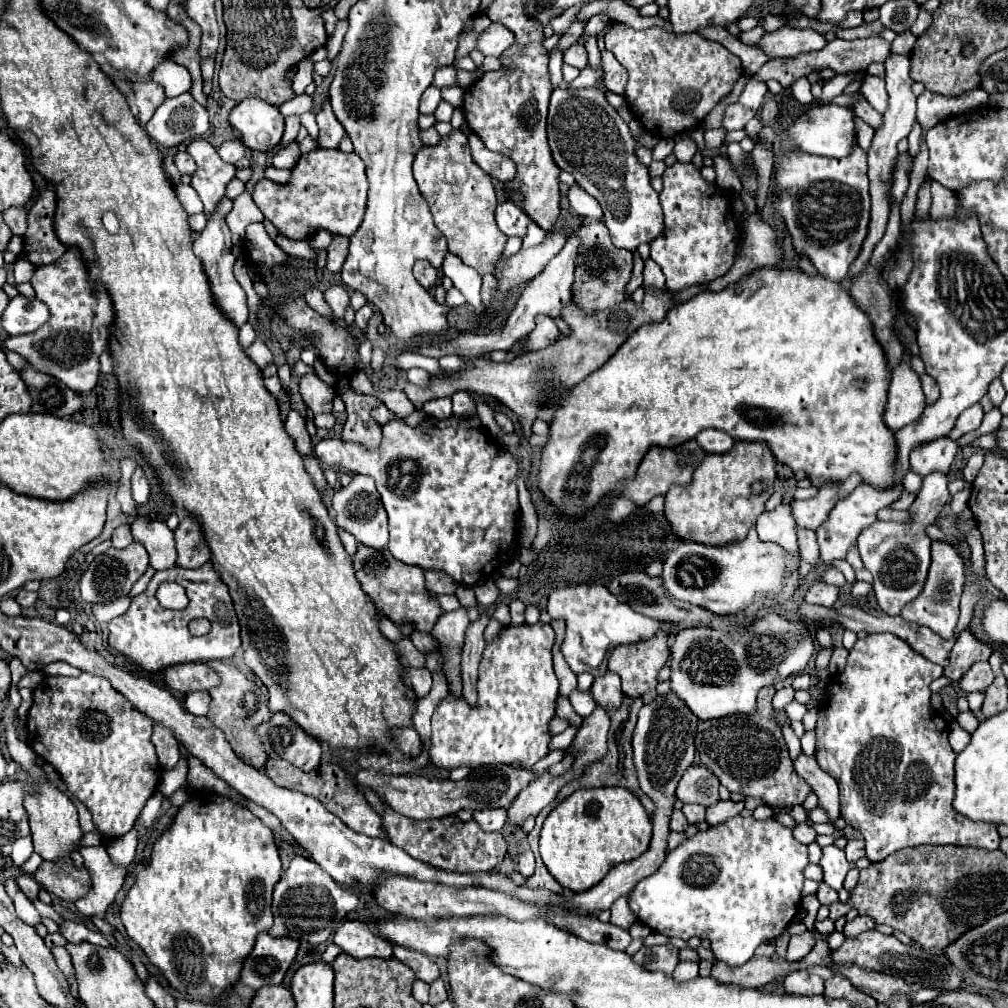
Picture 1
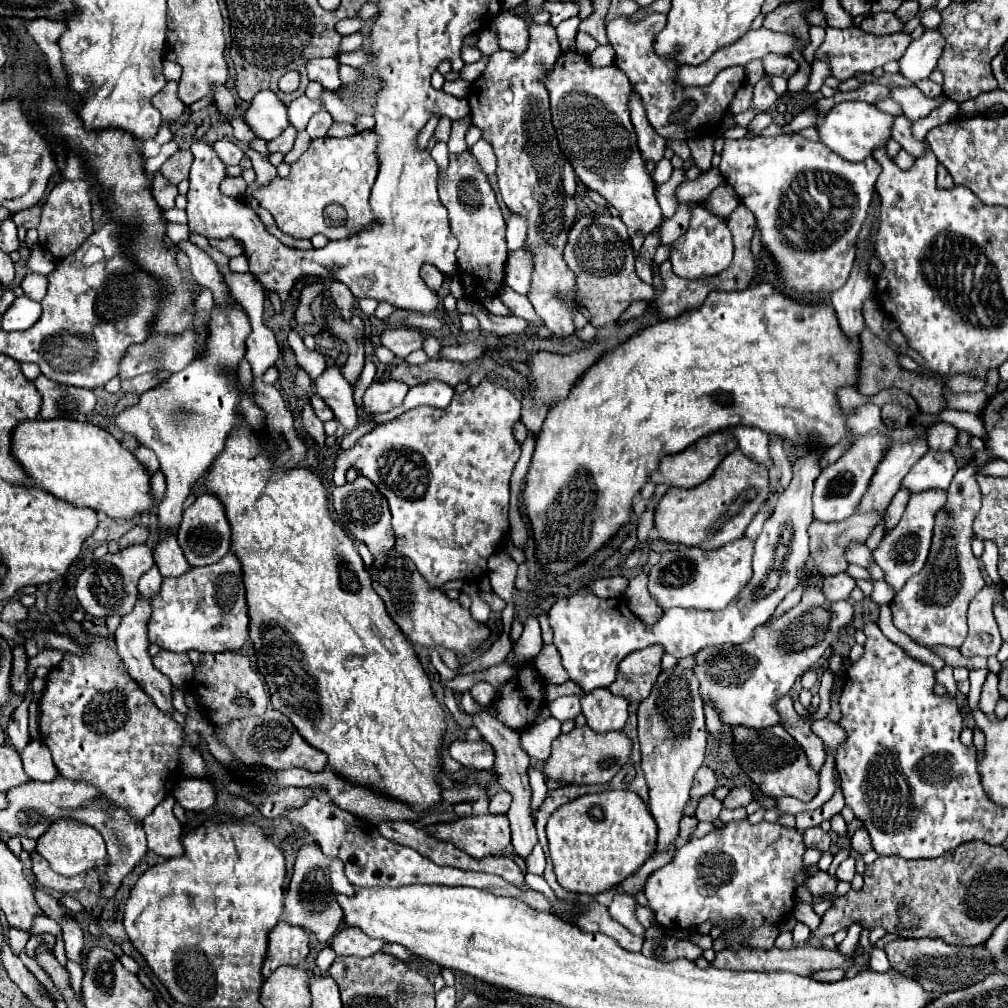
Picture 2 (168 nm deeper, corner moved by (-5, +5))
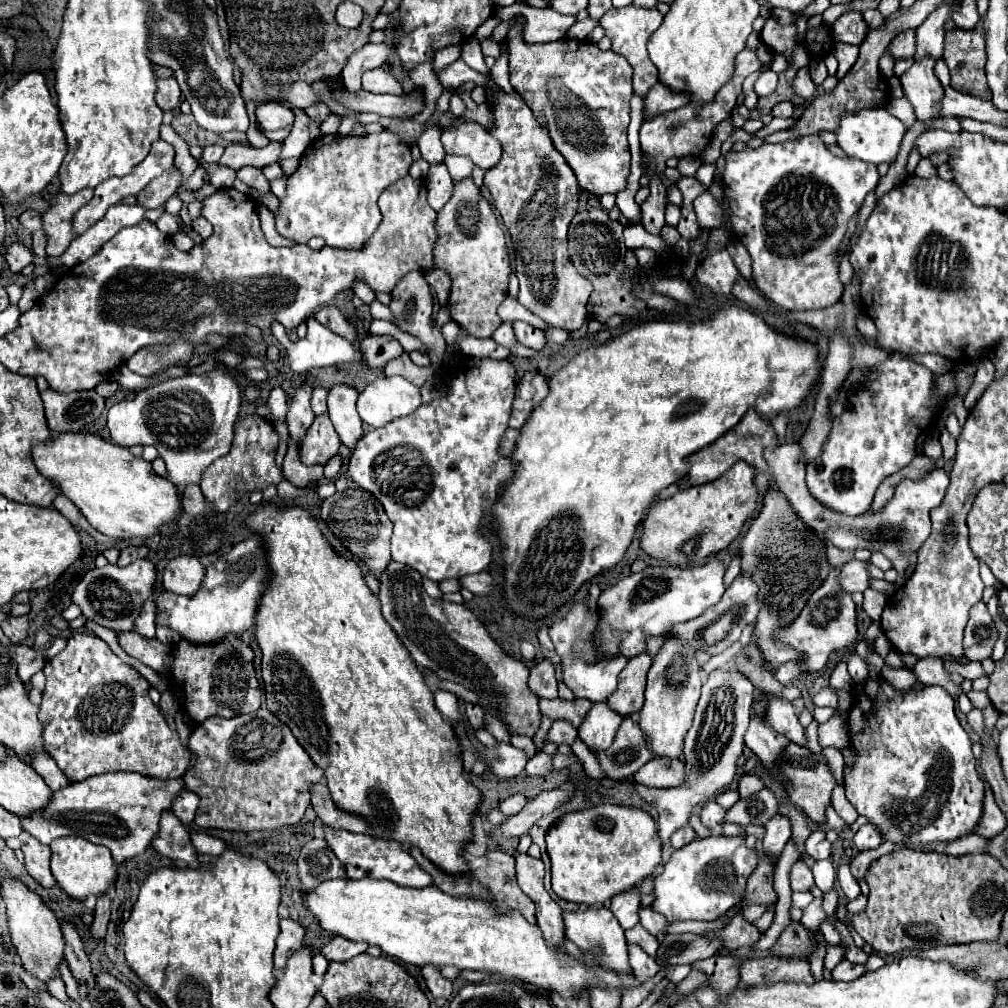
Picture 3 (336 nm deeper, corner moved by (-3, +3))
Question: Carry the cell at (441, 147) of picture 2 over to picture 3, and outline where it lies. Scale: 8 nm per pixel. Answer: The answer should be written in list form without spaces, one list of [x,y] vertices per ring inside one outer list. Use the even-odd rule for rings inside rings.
[[[431,165],[429,175],[425,179],[427,185],[427,201],[435,211],[441,211],[441,207],[449,201],[453,193],[453,181],[445,165]]]

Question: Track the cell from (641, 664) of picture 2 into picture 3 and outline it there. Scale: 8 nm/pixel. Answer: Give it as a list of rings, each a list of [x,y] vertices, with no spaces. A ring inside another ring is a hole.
[[[641,653],[627,661],[625,669],[619,675],[619,687],[613,695],[609,695],[607,705],[619,713],[621,717],[633,715],[643,707],[643,691],[645,691],[645,677],[651,667],[651,657]]]

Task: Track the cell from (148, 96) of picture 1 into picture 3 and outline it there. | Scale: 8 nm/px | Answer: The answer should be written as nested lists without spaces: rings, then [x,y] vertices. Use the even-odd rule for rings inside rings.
[[[173,77],[157,79],[155,101],[163,111],[173,111],[179,105],[179,97],[181,97],[181,89]]]

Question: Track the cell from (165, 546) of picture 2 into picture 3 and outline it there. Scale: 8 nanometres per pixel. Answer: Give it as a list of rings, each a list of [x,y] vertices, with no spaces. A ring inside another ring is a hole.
[[[175,557],[167,563],[161,585],[177,595],[195,595],[205,577],[205,567],[197,557]]]

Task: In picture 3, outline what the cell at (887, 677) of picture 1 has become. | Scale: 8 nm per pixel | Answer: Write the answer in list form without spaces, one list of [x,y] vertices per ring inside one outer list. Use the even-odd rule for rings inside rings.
[[[869,675],[869,679],[861,685],[855,685],[855,703],[849,711],[849,737],[851,737],[851,747],[855,753],[855,765],[845,771],[845,791],[849,803],[857,809],[859,815],[867,817],[873,825],[879,827],[879,831],[885,835],[885,841],[893,843],[907,843],[907,845],[917,845],[917,843],[937,843],[937,841],[953,841],[961,835],[973,833],[977,821],[983,815],[983,783],[977,777],[977,759],[971,753],[971,739],[961,727],[959,719],[955,717],[955,701],[953,697],[943,689],[943,687],[923,687],[921,691],[897,691],[893,685],[889,685],[883,677],[879,675]]]

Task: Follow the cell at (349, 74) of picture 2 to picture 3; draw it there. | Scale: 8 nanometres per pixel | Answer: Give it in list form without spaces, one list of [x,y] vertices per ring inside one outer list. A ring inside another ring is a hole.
[[[371,69],[363,73],[363,91],[369,93],[395,93],[403,95],[401,83],[383,69]]]

